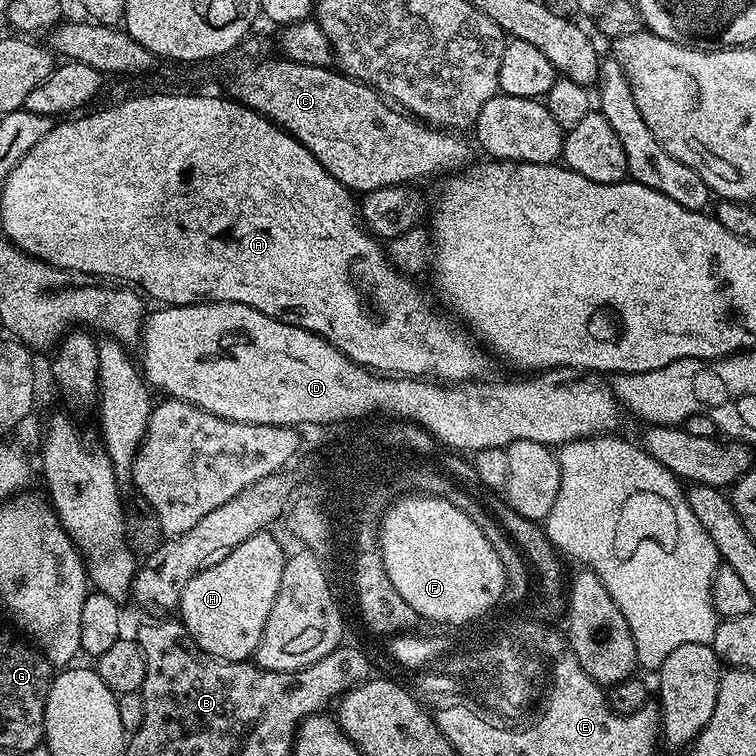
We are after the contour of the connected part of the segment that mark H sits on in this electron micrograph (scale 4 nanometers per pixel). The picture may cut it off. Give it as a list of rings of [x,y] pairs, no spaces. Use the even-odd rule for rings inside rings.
[[[265,530],[246,538],[218,566],[210,566],[210,570],[202,570],[202,574],[190,578],[180,599],[178,619],[206,654],[220,660],[245,662],[255,657],[266,630],[266,618],[270,618],[270,606],[278,598],[286,559],[286,551],[272,534]]]

